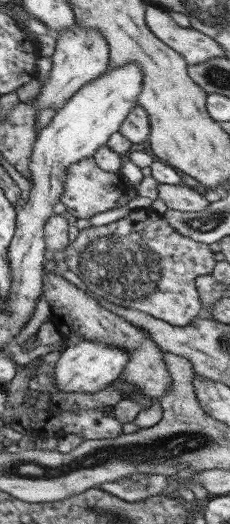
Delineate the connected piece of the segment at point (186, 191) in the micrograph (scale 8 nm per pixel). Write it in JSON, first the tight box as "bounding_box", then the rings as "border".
{"bounding_box":[157,183,209,212],"border":[[[157,183],[157,196],[170,210],[200,212],[209,202],[193,188],[180,184]]]}

